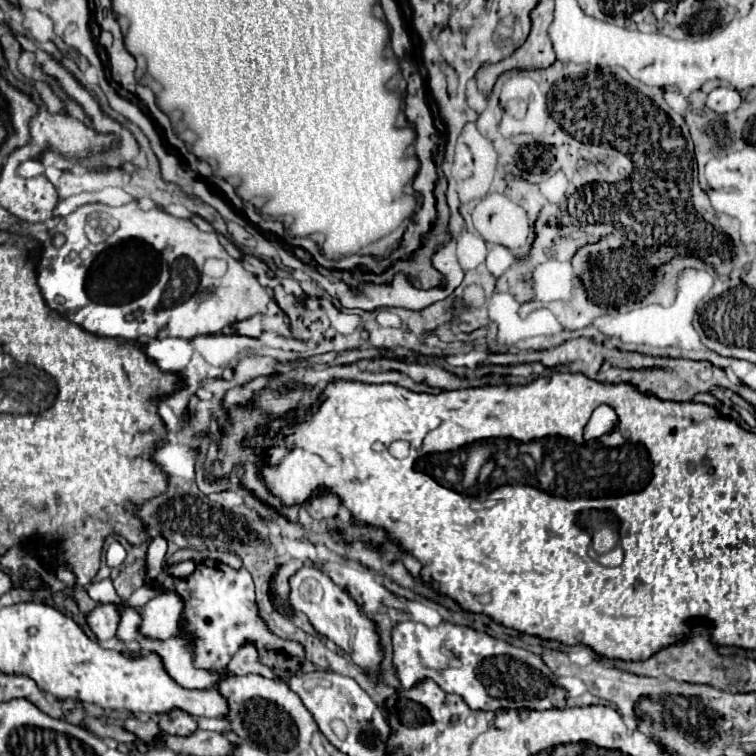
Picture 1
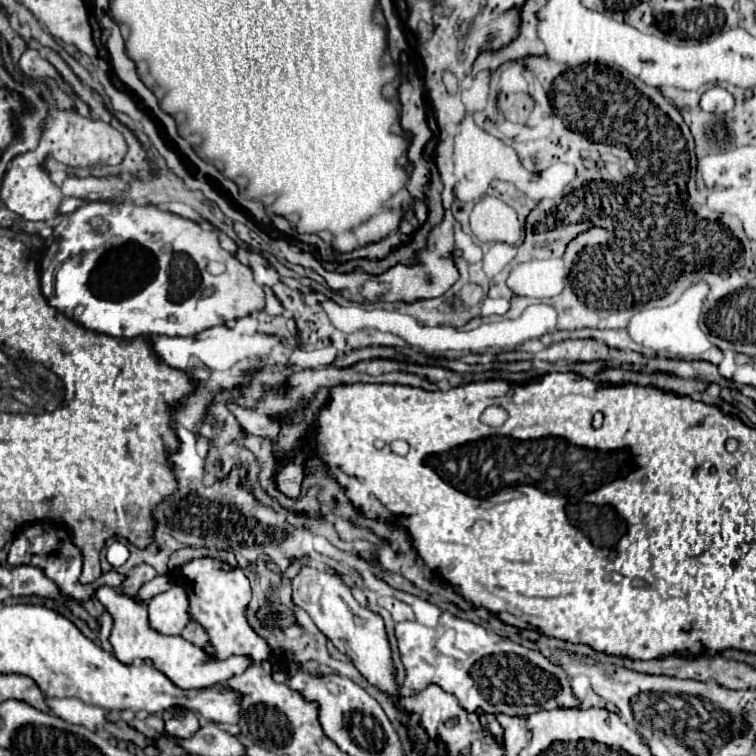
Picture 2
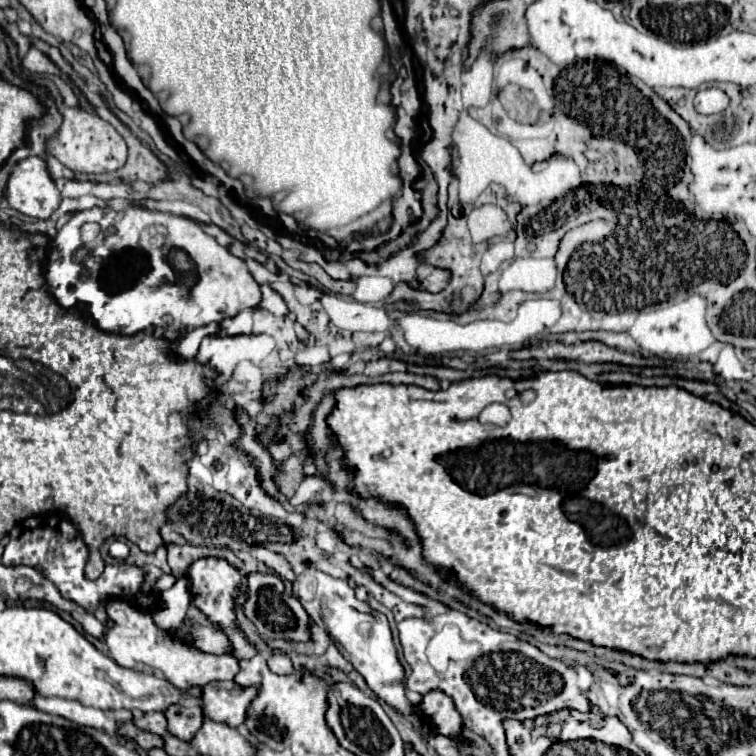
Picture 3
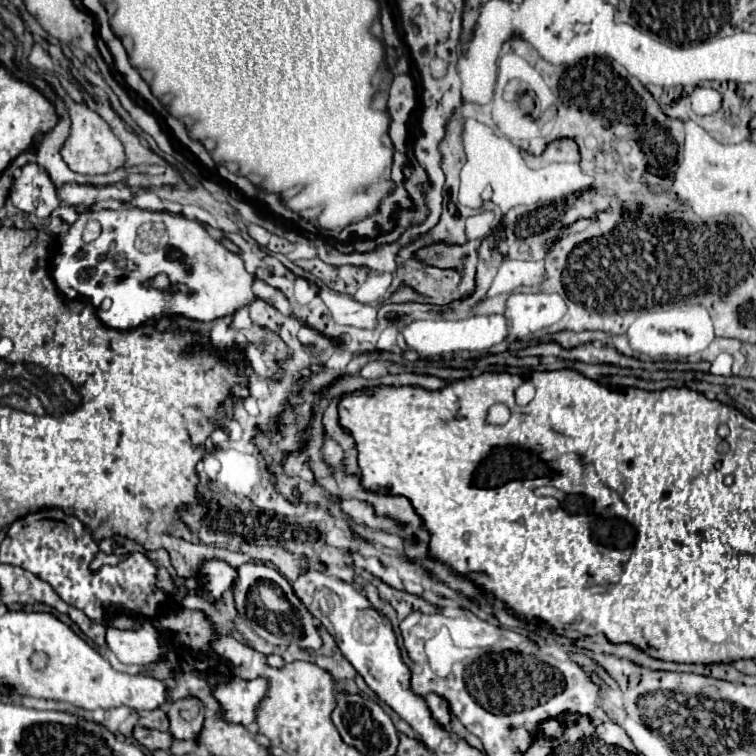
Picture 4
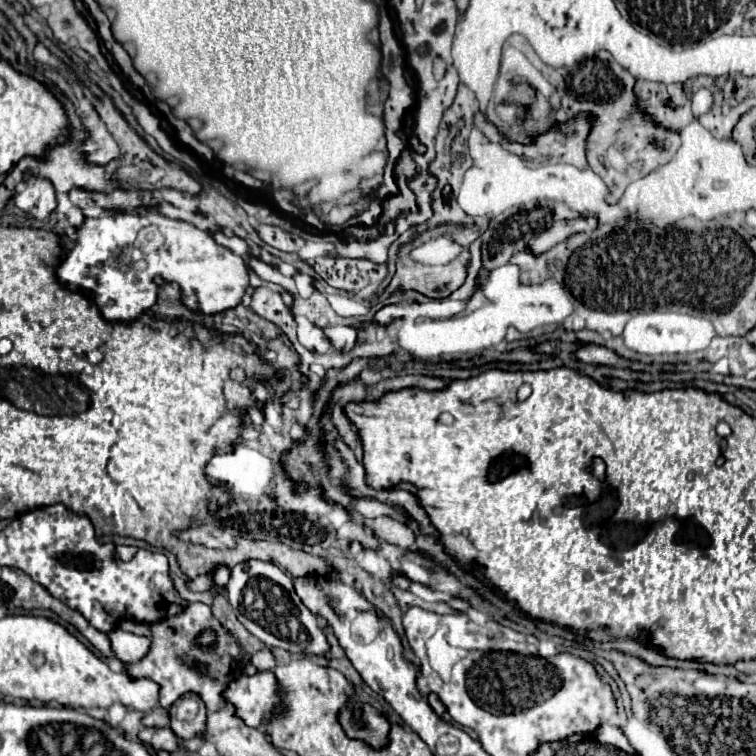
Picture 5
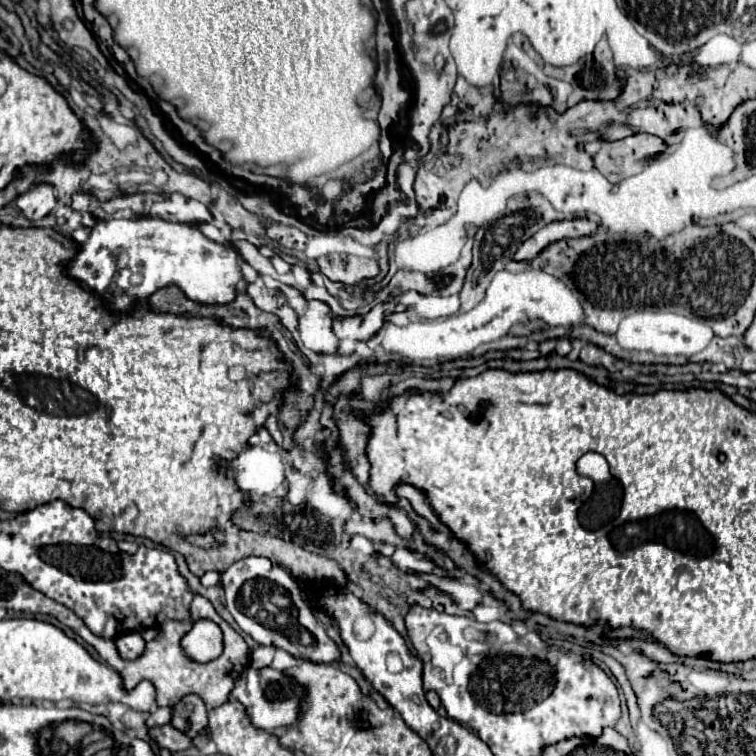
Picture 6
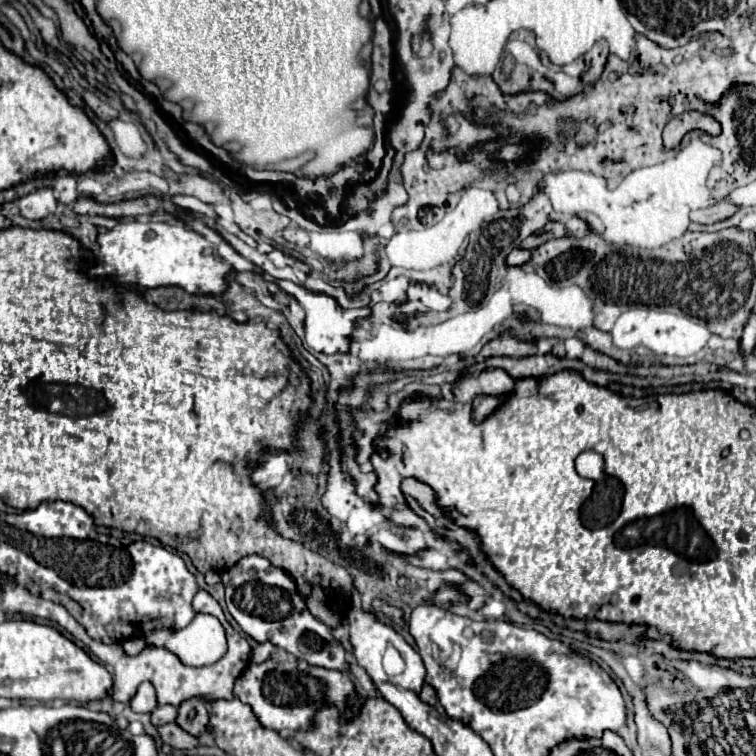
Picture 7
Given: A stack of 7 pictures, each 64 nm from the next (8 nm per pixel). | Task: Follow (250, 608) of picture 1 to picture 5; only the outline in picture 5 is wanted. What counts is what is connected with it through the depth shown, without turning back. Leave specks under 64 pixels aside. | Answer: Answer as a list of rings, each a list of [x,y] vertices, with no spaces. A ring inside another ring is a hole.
[[[216,566],[214,572],[212,572],[212,580],[214,580],[214,586],[216,588],[224,588],[230,580],[230,568],[228,566]]]

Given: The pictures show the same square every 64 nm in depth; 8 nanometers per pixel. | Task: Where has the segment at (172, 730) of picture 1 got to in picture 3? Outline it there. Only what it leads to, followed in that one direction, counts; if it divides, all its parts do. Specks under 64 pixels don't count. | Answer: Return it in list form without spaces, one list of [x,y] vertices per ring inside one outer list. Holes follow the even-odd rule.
[[[174,704],[166,710],[166,718],[168,718],[168,732],[180,740],[192,740],[192,736],[198,732],[204,720],[202,708],[198,704],[192,706]]]

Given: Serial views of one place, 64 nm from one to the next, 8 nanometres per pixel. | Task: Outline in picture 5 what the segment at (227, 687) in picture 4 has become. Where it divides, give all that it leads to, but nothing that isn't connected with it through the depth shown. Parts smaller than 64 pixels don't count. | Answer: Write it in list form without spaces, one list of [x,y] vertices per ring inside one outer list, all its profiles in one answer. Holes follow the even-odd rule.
[[[268,670],[256,672],[256,676],[240,674],[224,690],[224,700],[236,708],[236,716],[244,720],[246,726],[256,728],[276,710],[282,696],[276,678]]]

